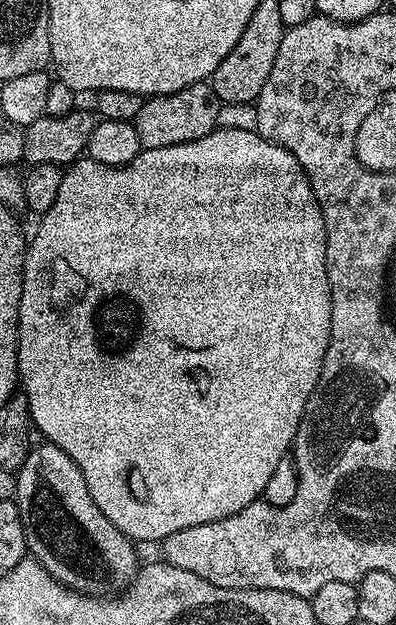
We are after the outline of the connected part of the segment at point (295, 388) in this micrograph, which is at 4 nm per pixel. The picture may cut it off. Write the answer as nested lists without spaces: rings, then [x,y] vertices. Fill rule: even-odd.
[[[215,128],[204,138],[184,142],[176,146],[160,146],[159,148],[143,148],[130,164],[117,168],[104,166],[89,158],[79,158],[62,173],[60,191],[56,193],[56,202],[47,212],[41,213],[38,233],[29,241],[26,249],[26,261],[22,264],[22,293],[20,294],[20,310],[18,311],[18,378],[21,395],[26,398],[26,408],[30,411],[30,423],[43,441],[60,446],[72,462],[81,470],[84,482],[88,486],[88,494],[92,494],[92,502],[100,506],[104,518],[116,526],[129,540],[167,540],[176,530],[188,530],[188,526],[204,526],[204,522],[220,522],[220,518],[228,518],[244,506],[254,503],[261,497],[268,477],[276,471],[276,465],[287,459],[291,451],[294,436],[302,421],[304,410],[308,406],[308,398],[312,390],[316,390],[320,370],[324,362],[324,354],[330,341],[330,283],[326,269],[326,223],[324,214],[318,205],[316,194],[308,182],[306,172],[300,162],[284,146],[273,144],[257,132],[248,130],[224,130]]]

